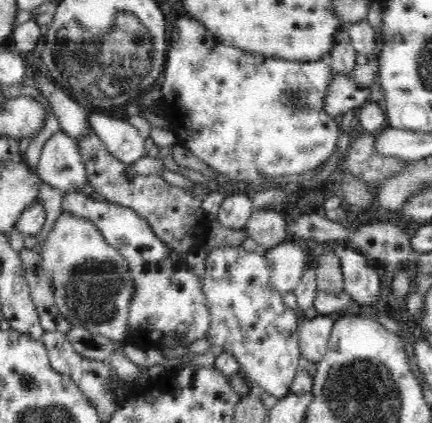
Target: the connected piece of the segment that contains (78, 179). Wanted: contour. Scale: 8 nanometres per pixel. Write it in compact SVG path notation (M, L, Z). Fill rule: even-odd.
M62 129L45 142L37 167L33 170L40 179L58 188L64 195L79 192L88 182L78 144Z

